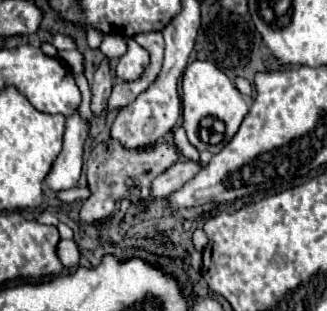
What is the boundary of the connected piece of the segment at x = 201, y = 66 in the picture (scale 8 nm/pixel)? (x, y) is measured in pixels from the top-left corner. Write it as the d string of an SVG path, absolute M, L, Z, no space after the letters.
M192 61L186 71L184 71L184 77L182 77L182 117L184 117L184 129L186 129L186 135L188 135L188 141L198 149L198 151L212 151L216 153L218 147L212 147L212 145L206 145L200 141L200 135L198 135L198 125L204 117L214 117L214 119L220 119L224 125L226 125L226 133L224 133L224 143L228 143L240 123L244 121L248 113L248 105L244 101L244 97L240 95L240 91L232 85L232 81L210 61Z

